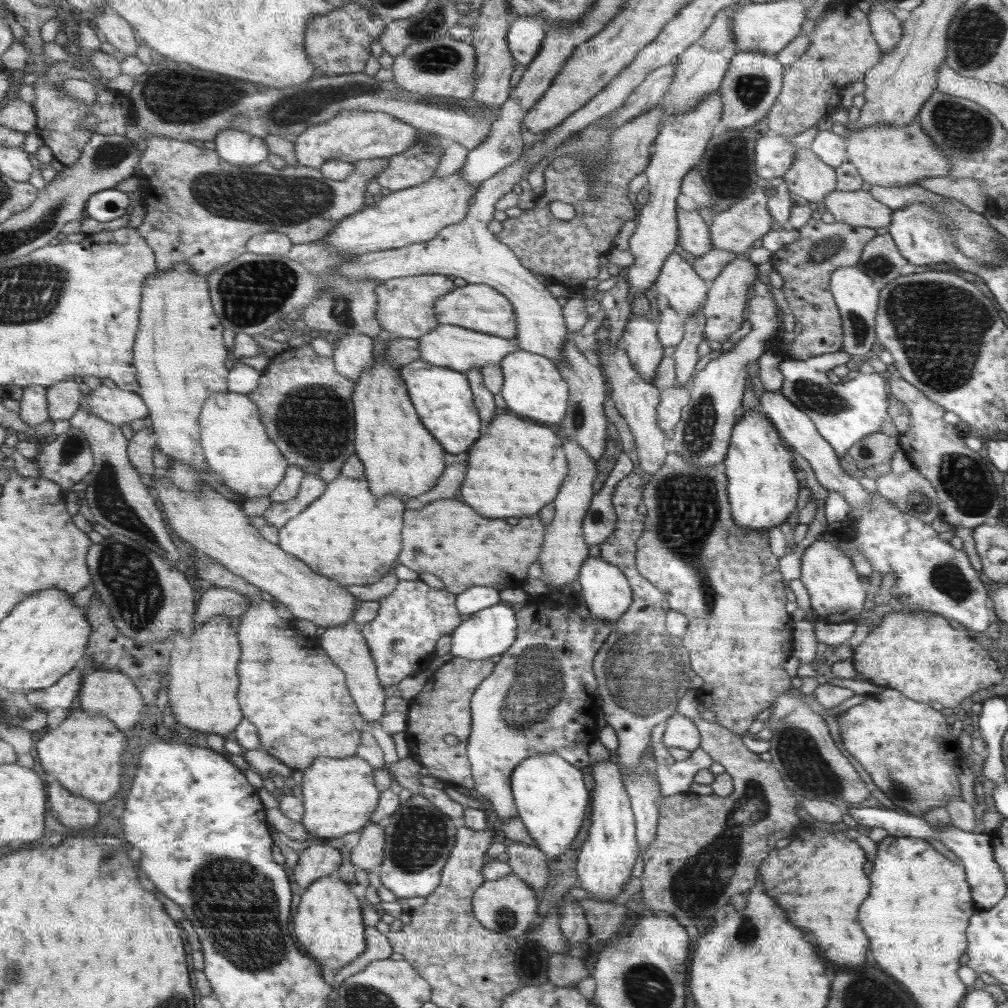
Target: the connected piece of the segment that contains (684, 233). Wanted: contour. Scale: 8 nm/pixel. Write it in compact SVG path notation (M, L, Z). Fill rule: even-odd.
M678 210L677 226L679 230L678 249L683 255L704 256L712 250L712 240L708 226L700 218L697 210Z

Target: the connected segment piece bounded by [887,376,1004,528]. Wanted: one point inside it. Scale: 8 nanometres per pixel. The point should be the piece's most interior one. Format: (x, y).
(967, 496)

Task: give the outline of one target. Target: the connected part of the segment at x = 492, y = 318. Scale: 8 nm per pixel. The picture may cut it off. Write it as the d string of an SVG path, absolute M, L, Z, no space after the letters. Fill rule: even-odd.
M466 284L446 294L436 302L437 321L442 325L456 325L468 330L481 331L484 334L500 335L514 339L517 336L517 317L513 303L493 287L478 284Z

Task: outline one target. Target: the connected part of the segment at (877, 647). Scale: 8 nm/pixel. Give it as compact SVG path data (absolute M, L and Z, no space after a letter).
M899 604L900 612L885 614L881 622L876 625L864 639L863 642L852 652L852 662L857 674L862 674L863 678L887 688L898 690L907 698L917 702L931 703L937 702L945 709L953 711L959 709L962 701L993 684L1000 684L1005 677L998 667L998 661L984 650L982 641L970 637L966 632L959 632L950 626L946 617L922 611Z

